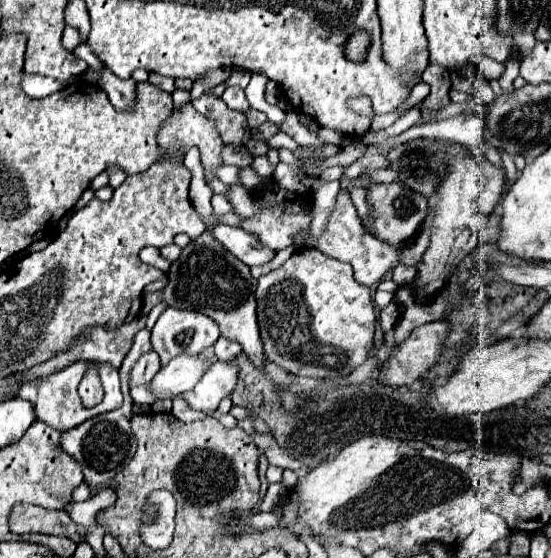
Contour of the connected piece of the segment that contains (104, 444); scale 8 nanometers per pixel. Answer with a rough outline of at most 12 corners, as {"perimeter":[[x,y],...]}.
{"perimeter":[[135,335],[119,373],[123,405],[61,433],[61,447],[91,487],[135,455],[127,371],[151,349]]}

